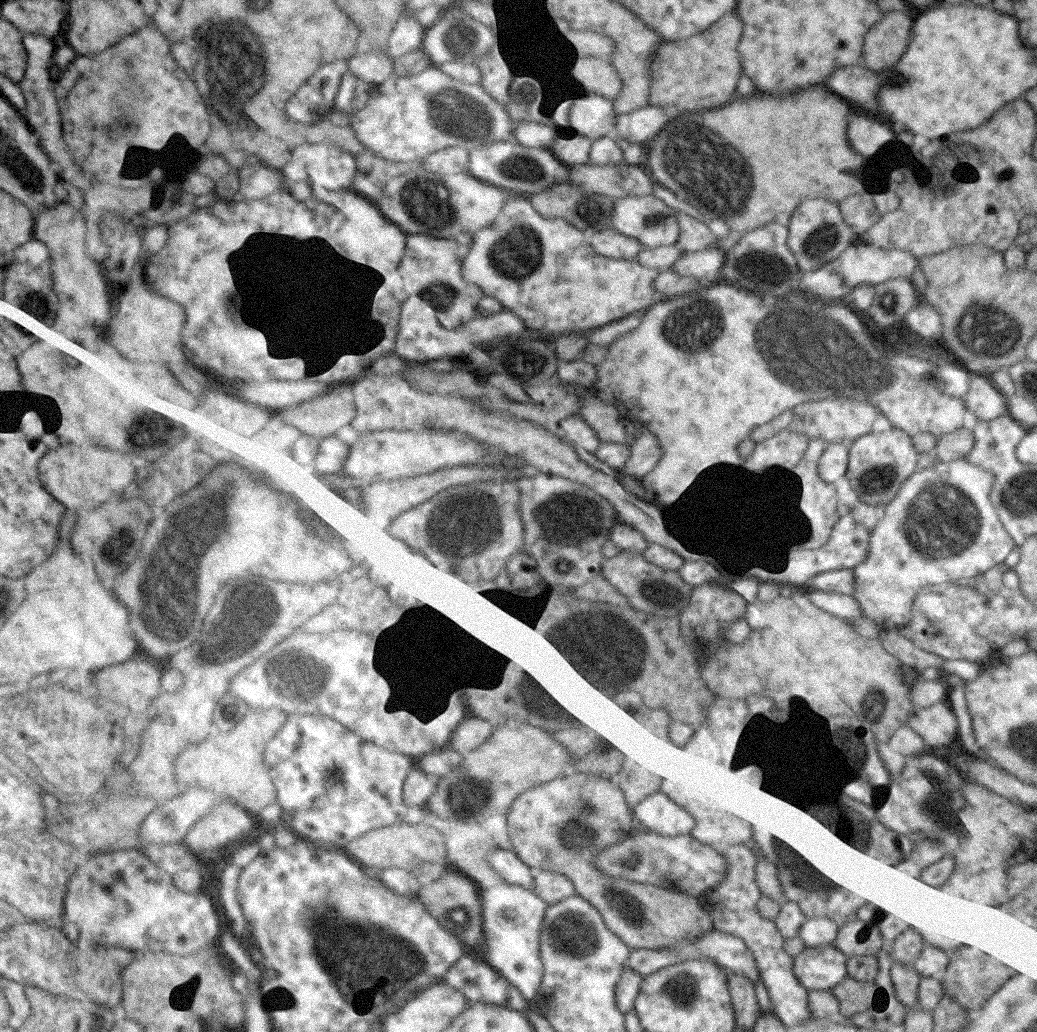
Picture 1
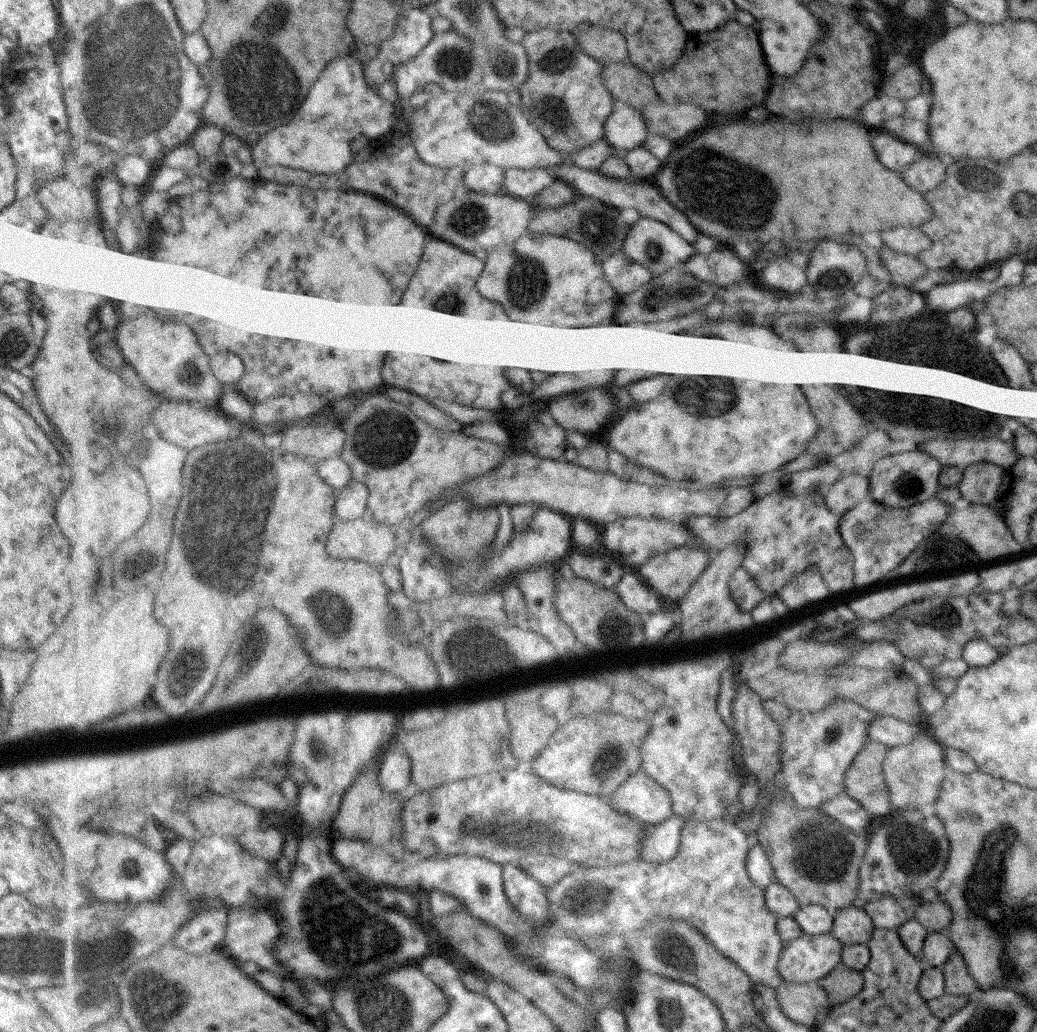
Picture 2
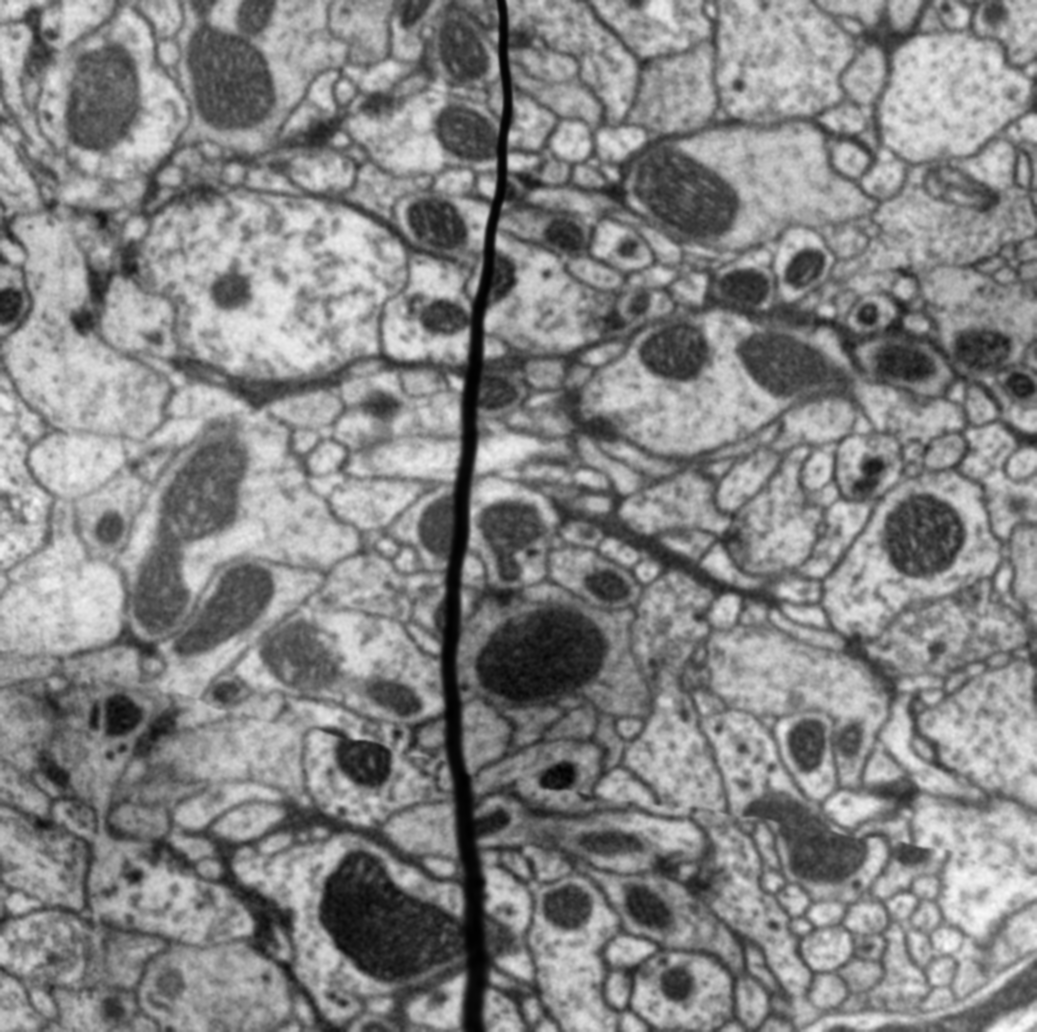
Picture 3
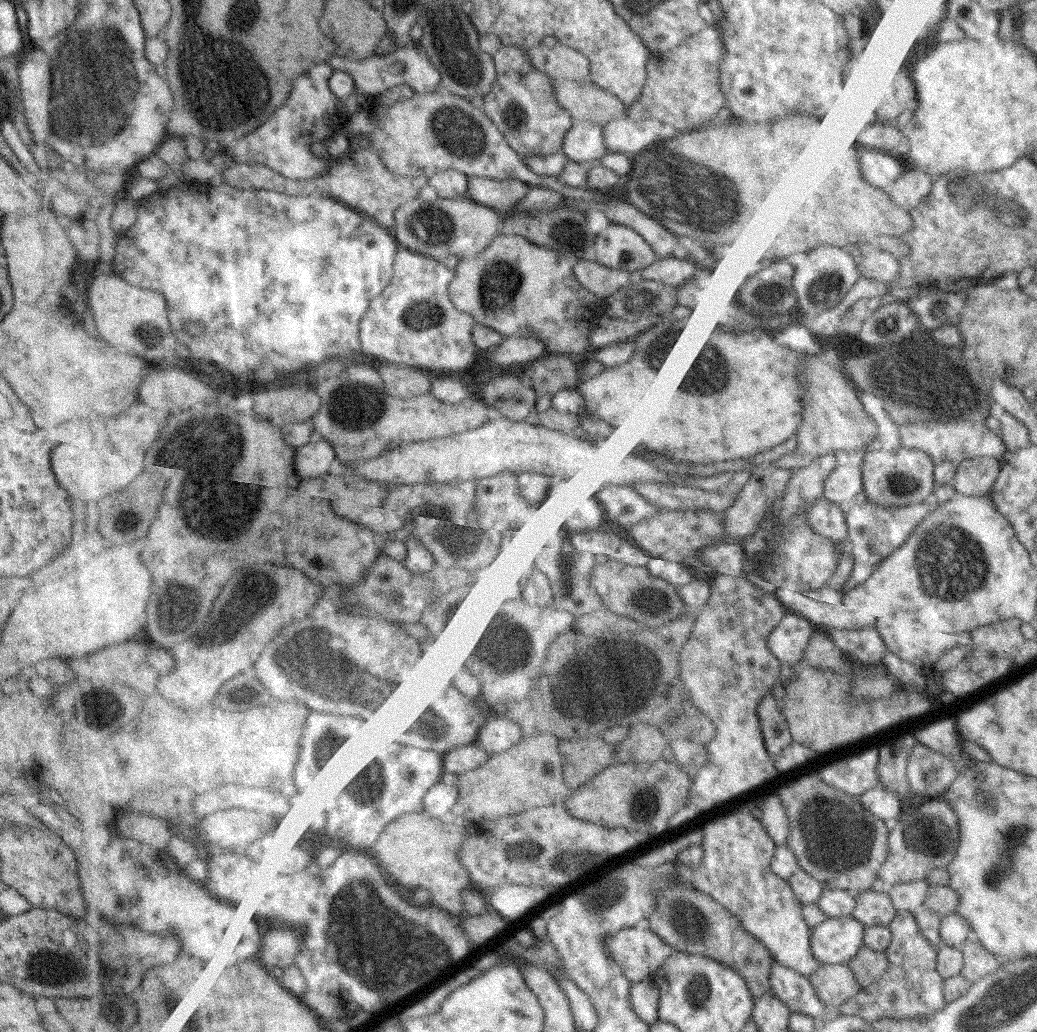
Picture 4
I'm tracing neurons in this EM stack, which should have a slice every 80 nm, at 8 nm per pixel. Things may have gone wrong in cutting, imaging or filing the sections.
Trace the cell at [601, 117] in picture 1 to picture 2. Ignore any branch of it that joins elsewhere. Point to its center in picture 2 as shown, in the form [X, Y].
[625, 127]

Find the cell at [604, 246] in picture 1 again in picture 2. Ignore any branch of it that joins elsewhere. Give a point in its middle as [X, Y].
[622, 274]

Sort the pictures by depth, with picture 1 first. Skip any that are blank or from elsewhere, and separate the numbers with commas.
1, 3, 4, 2

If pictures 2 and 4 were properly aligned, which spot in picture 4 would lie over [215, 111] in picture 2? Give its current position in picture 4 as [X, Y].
[183, 120]

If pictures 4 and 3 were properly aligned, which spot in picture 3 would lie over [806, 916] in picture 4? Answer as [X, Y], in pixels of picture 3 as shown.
[794, 926]

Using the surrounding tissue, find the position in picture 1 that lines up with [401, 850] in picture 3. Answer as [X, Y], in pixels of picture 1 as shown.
[364, 869]

